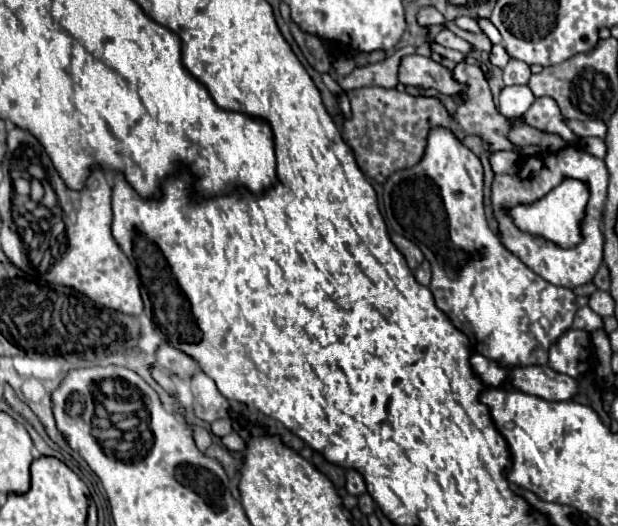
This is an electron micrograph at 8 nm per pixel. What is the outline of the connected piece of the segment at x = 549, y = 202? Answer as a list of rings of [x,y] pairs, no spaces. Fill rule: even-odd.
[[[569,178],[567,182],[561,182],[555,190],[551,190],[539,202],[535,202],[531,206],[515,206],[511,210],[511,216],[513,216],[513,222],[517,224],[519,230],[547,238],[563,248],[571,248],[571,246],[577,246],[581,242],[579,222],[583,220],[587,198],[589,198],[589,192],[583,186],[583,182],[575,182]]]

